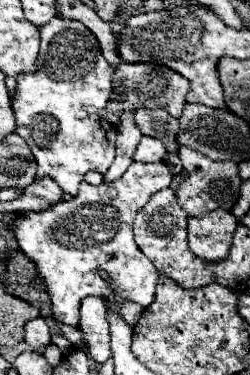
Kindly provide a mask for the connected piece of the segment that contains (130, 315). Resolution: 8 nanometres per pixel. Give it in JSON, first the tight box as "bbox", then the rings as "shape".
{"bbox":[108,298,142,326],"shape":[[[108,298],[108,300],[114,300],[114,302],[120,302],[122,304],[122,308],[120,308],[120,314],[122,314],[122,318],[126,320],[126,322],[130,322],[132,326],[138,322],[138,316],[142,316],[142,306],[138,306],[138,304],[134,304],[134,302],[126,302],[126,300],[122,300],[122,298]]]}

